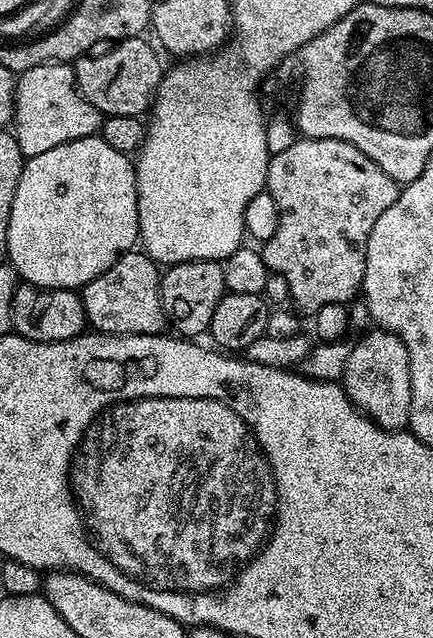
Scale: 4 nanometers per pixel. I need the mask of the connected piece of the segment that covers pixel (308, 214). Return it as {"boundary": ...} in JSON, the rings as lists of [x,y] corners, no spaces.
{"boundary":[[[297,138],[290,149],[268,161],[266,195],[276,206],[276,228],[262,246],[264,263],[273,276],[281,275],[288,286],[291,306],[297,312],[314,313],[322,305],[351,304],[361,294],[366,273],[366,245],[374,221],[394,205],[401,188],[362,149],[338,139]]]}

